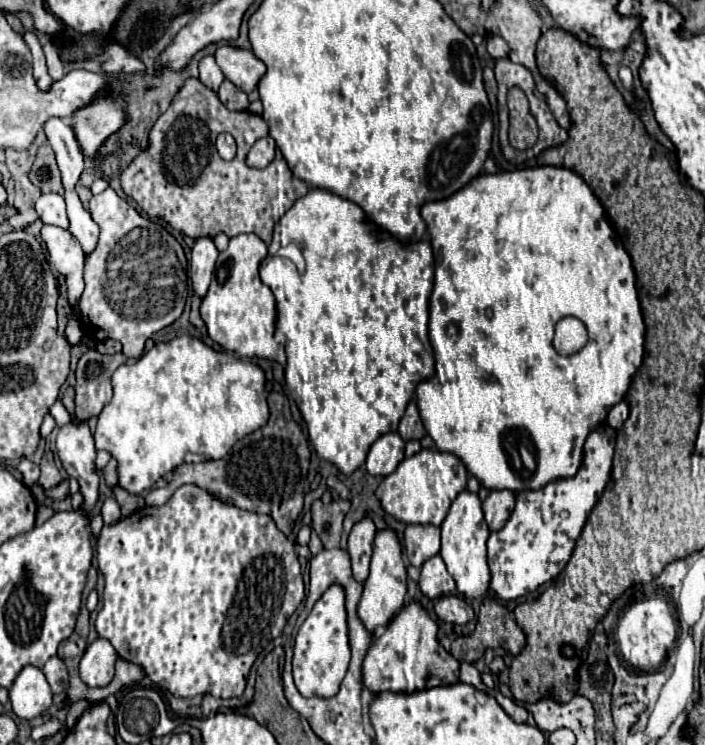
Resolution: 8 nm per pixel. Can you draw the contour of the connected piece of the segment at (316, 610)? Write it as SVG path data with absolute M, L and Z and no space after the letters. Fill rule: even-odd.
M330 586L326 594L314 604L310 616L304 620L296 634L294 644L294 682L302 696L332 698L338 694L338 686L348 670L350 650L348 650L348 628L346 628L346 608L344 590L340 586Z

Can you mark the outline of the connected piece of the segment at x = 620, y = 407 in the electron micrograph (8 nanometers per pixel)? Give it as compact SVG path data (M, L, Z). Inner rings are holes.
M622 400L620 404L616 404L612 410L610 410L610 414L608 414L608 418L606 418L606 422L612 426L612 428L620 428L624 422L626 422L626 418L629 416L629 404L626 400Z

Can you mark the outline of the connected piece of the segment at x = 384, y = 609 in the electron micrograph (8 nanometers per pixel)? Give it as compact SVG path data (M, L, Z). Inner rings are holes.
M382 530L374 540L374 554L370 564L370 576L364 582L364 594L358 604L358 616L368 632L376 632L378 626L388 626L400 612L406 598L406 564L402 560L402 548L392 530Z

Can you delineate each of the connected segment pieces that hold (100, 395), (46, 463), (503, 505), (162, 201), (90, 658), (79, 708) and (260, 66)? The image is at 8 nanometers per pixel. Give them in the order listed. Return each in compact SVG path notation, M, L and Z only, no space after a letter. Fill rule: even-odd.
M88 350L76 368L76 414L82 420L90 420L102 412L112 398L110 378L118 366L126 362L124 354L100 354Z
M46 452L46 454L42 456L40 470L42 470L42 474L40 474L38 484L40 484L44 490L54 488L54 486L58 486L58 484L64 480L64 478L60 476L60 472L58 472L56 464L54 464L54 454L52 454L52 452Z
M492 490L482 502L482 510L488 528L492 532L500 530L514 510L514 494L510 490Z
M188 78L174 96L170 108L154 122L148 134L146 150L138 152L132 164L122 172L120 176L122 192L130 196L148 216L162 218L174 230L184 232L190 238L204 238L204 236L214 238L220 232L224 232L228 238L234 238L244 232L252 232L260 236L262 242L270 244L274 224L298 198L302 198L308 192L308 184L304 184L292 174L284 159L274 159L268 168L262 170L250 168L246 164L248 150L262 136L268 136L268 124L262 116L250 112L230 112L218 100L216 92L206 88L200 80ZM220 132L232 134L238 144L238 154L230 162L222 160L216 152L216 138Z
M96 638L92 644L88 644L82 660L80 660L80 678L86 686L98 688L108 686L114 678L114 662L118 654L114 646L104 640Z
M80 700L70 706L69 712L66 718L66 727L71 729L75 726L80 716L90 707L90 703L86 700Z
M220 46L216 50L216 62L226 80L230 80L238 90L246 94L250 94L258 86L260 78L266 74L264 62L258 60L250 50Z

